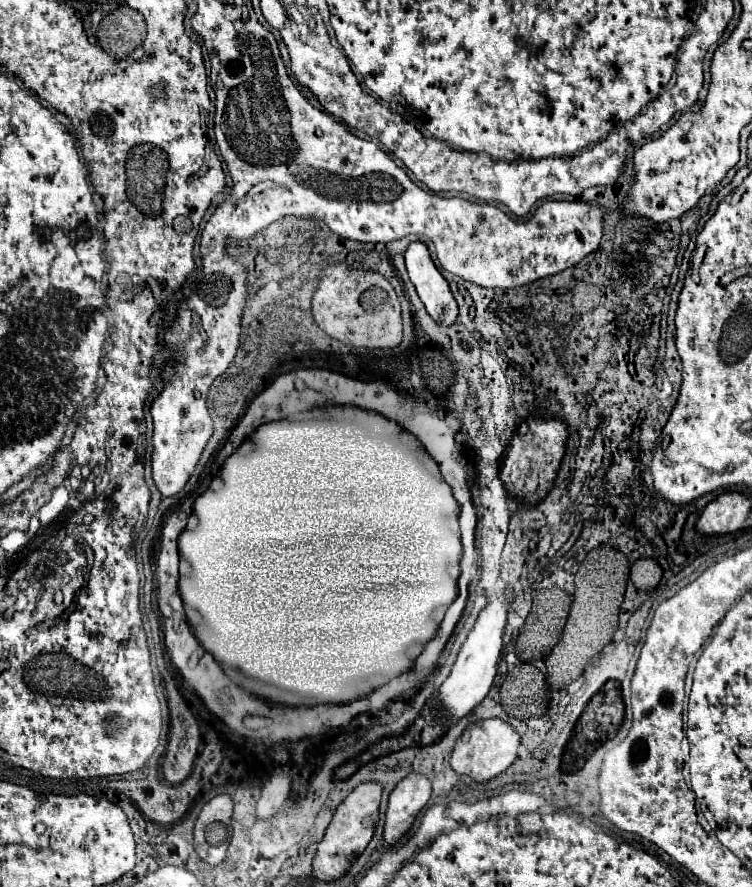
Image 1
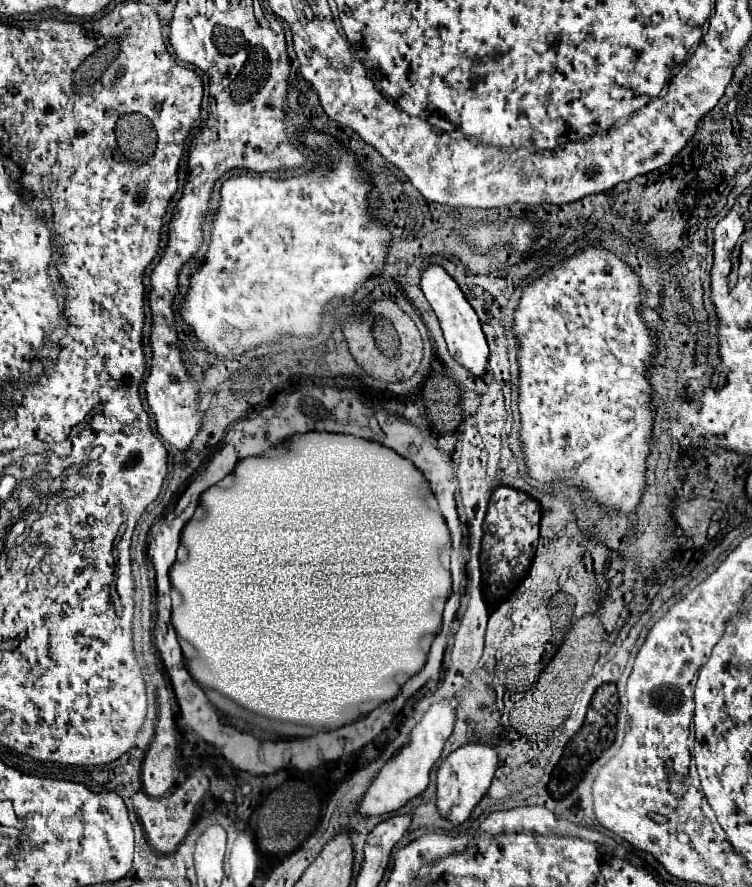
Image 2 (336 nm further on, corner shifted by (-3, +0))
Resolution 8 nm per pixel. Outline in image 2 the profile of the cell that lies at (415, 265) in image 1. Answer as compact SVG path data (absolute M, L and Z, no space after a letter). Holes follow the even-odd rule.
M430 263L422 273L420 287L422 287L424 297L428 299L430 307L434 309L438 321L440 321L440 327L444 331L444 339L448 343L448 351L452 353L452 357L456 357L456 361L460 361L460 365L464 365L476 377L482 377L486 371L486 361L488 361L488 343L486 343L486 337L480 329L478 315L472 309L472 305L466 301L458 283L446 273L444 267Z

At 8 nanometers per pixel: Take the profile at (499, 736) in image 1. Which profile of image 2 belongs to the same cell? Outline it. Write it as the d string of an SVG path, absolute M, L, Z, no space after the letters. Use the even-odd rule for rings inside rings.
M468 743L456 749L454 753L450 753L436 773L436 805L440 815L450 819L454 825L464 823L470 817L472 809L488 791L494 779L494 773L498 769L498 763L500 763L500 757L496 749L484 743Z

